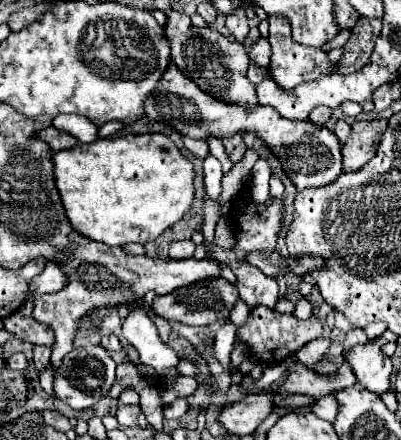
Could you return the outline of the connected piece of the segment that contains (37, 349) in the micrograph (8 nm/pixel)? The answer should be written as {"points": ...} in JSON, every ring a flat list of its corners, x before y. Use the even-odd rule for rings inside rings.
{"points":[[43,345,33,347,33,363,39,373,49,365,49,357,51,357,51,347,43,347]]}

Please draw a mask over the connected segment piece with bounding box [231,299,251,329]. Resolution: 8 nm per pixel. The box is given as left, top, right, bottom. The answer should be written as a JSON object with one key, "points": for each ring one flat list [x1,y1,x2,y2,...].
{"points":[[239,299,237,305,235,305,235,309,231,311,231,321,233,321,233,325,239,329,239,327,249,319,249,313,251,313,249,307]]}

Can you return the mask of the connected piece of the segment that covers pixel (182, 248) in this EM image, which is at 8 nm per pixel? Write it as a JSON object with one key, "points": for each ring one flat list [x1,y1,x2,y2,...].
{"points":[[191,239,173,241,169,247,169,257,171,259,189,259,189,257,193,257,193,251,195,251,195,243]]}

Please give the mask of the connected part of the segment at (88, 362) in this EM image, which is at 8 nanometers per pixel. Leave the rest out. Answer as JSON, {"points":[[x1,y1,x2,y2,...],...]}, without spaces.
{"points":[[97,345,93,349,83,349,83,347,73,349,71,353,67,353,67,357,63,357,63,363,53,377,53,395,57,399,65,401,75,411,89,409,101,397,105,397,109,387,115,383,115,367,117,365,111,359,109,351,103,349,101,345]]}

